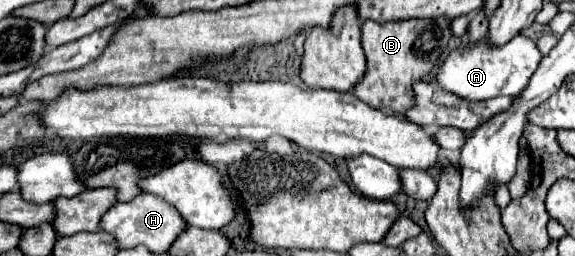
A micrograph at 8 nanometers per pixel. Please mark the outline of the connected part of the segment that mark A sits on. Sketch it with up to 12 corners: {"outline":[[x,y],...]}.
{"outline":[[523,34],[453,48],[435,82],[465,100],[517,96],[541,62]]}

